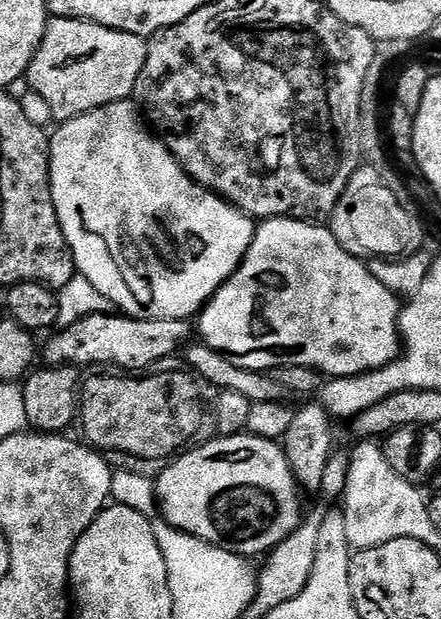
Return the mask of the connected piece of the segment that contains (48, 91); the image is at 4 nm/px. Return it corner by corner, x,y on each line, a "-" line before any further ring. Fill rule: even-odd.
53,17
46,24
41,46
27,70
27,82
45,100
54,122
64,123
84,113
95,111
104,105
133,97
137,77
143,71
149,46
146,38
124,33
118,29
108,29
96,25
94,21
79,21
76,17

